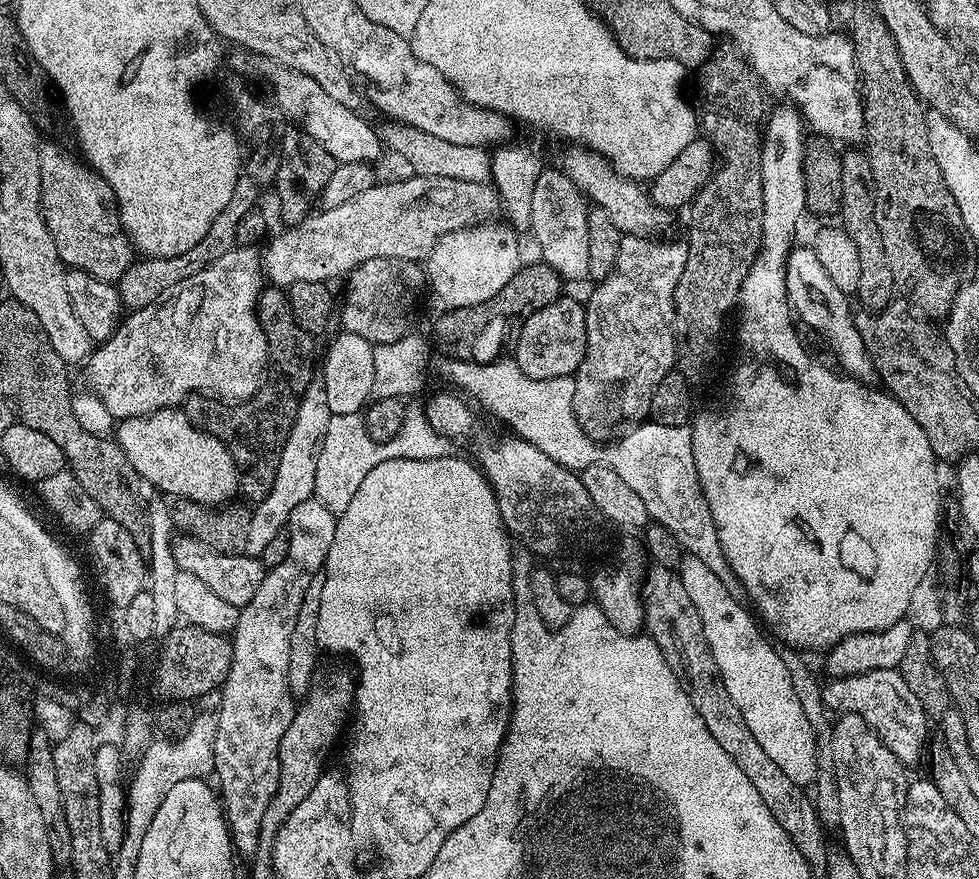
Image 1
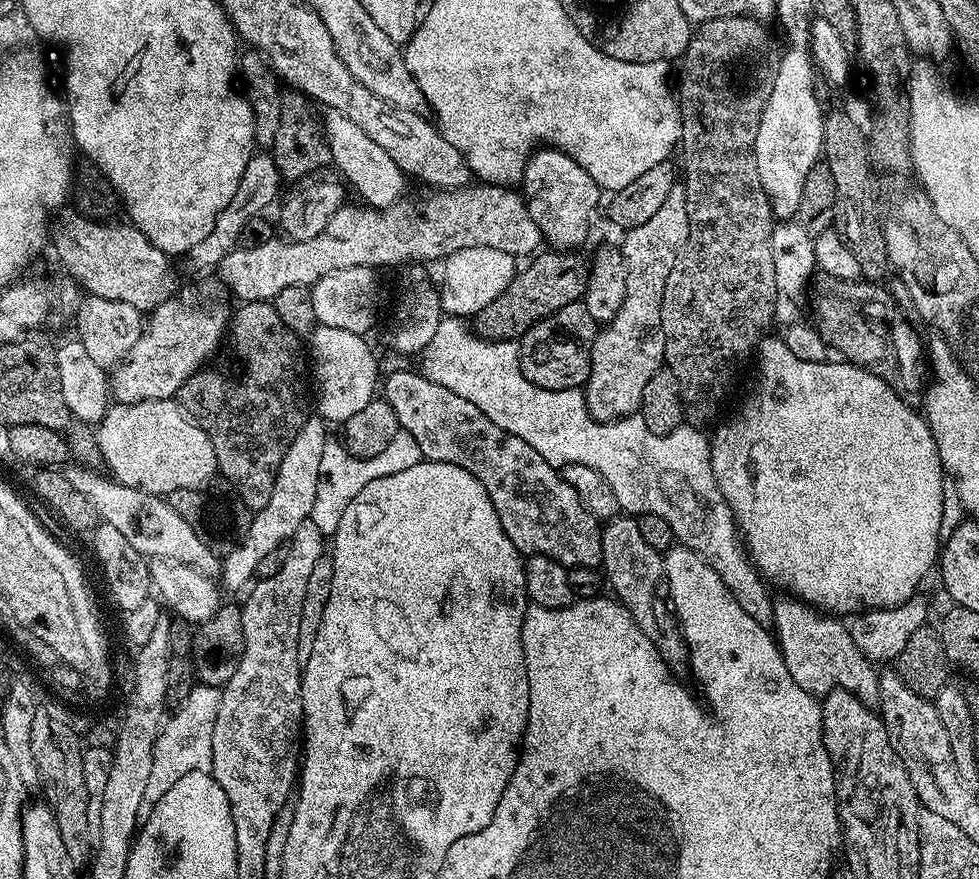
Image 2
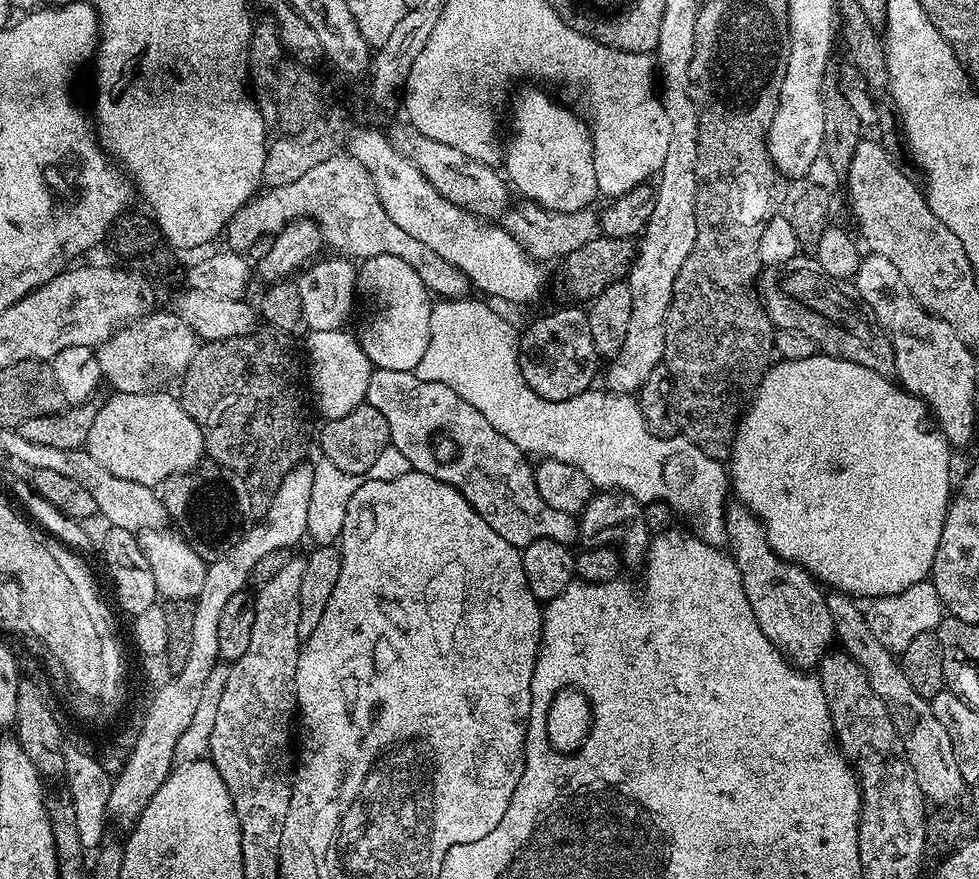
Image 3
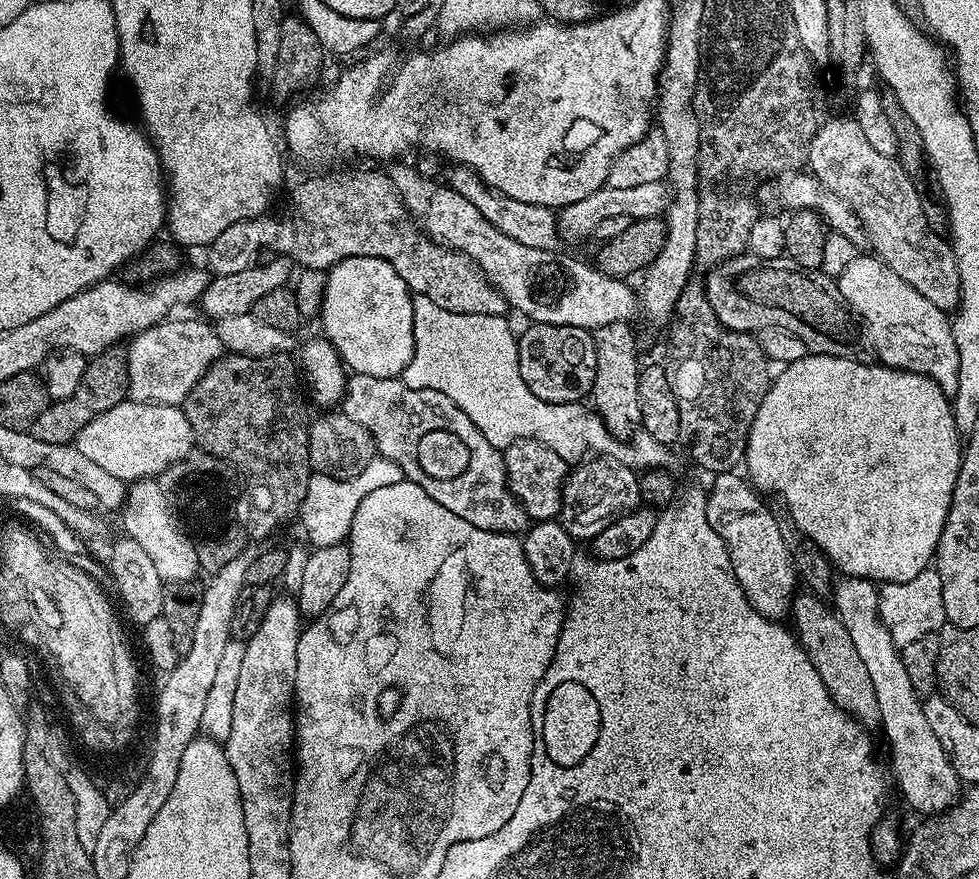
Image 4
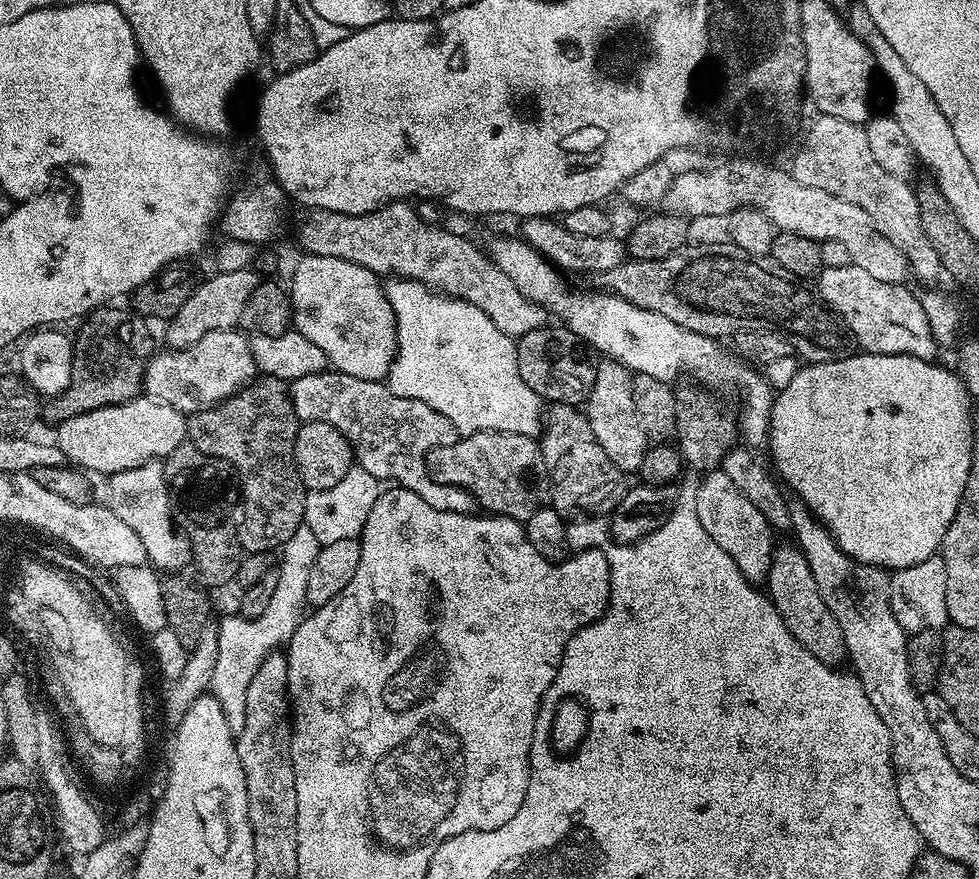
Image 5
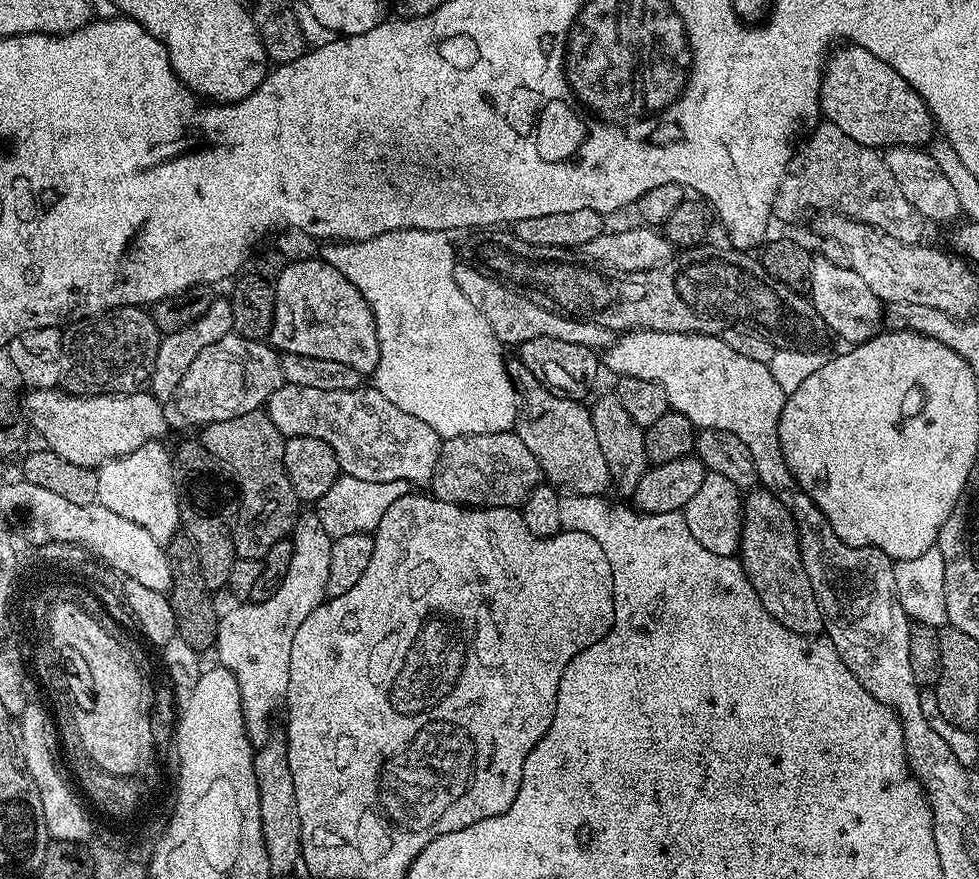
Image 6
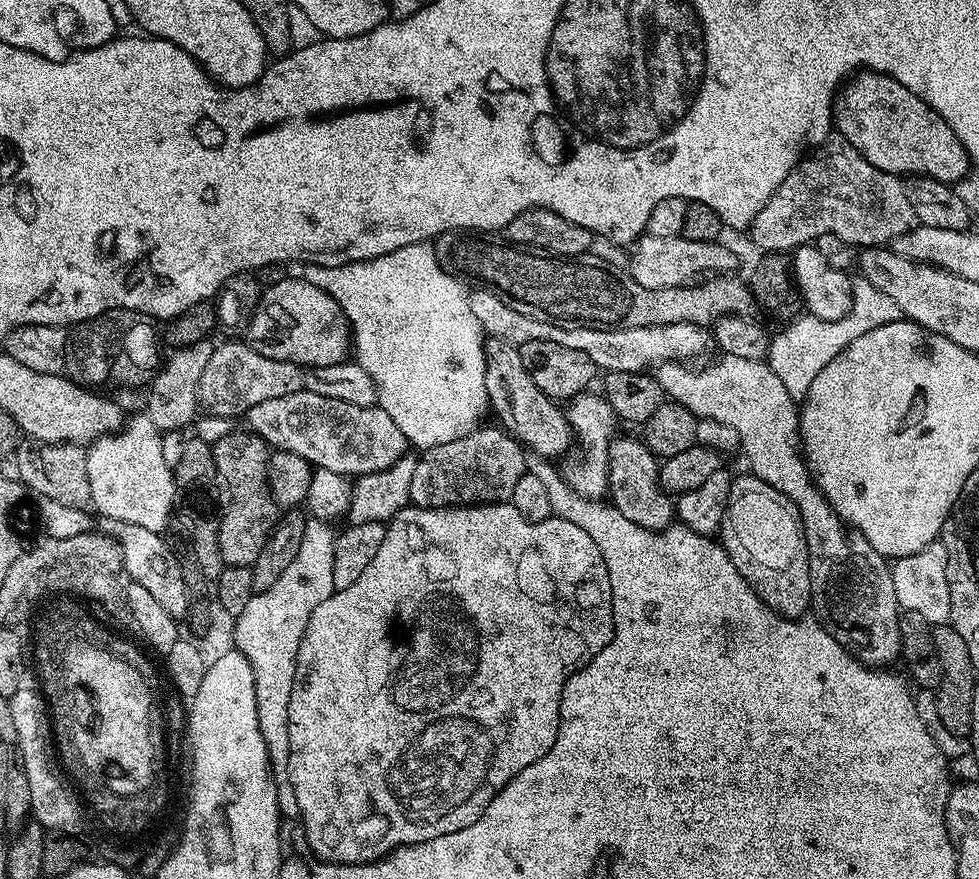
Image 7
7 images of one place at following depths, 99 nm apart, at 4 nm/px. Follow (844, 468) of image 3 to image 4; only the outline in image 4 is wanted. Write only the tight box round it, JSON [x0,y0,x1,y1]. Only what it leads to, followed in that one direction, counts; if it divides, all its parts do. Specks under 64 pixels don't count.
[743,354,962,582]

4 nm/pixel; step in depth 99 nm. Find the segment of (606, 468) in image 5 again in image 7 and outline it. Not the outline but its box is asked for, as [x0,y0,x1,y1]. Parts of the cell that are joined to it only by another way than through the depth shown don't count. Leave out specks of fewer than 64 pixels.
[484,338,573,458]

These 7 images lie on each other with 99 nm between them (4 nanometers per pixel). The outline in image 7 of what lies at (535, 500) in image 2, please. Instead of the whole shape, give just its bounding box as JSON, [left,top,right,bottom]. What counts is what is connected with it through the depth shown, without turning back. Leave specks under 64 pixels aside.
[246,390,410,478]

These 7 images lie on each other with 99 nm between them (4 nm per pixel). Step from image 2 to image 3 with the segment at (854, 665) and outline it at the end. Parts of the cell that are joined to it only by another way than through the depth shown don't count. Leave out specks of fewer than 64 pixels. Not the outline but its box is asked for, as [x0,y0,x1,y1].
[727,502,836,670]

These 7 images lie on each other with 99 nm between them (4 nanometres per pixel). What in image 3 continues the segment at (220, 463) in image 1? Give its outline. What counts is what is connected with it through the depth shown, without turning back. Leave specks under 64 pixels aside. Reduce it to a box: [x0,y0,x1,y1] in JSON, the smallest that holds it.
[86,391,206,488]

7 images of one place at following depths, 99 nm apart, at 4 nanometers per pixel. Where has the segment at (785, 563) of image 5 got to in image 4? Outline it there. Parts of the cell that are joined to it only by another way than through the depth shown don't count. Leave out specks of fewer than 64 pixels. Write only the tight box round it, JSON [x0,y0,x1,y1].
[790,594,880,725]

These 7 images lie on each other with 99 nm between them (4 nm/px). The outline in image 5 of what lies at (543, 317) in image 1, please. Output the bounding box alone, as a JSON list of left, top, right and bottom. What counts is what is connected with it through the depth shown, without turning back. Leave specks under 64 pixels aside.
[516,326,598,406]

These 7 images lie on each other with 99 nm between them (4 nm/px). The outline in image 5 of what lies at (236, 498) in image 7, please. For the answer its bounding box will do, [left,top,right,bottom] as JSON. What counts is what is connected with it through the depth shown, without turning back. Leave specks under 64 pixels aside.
[186,375,306,553]

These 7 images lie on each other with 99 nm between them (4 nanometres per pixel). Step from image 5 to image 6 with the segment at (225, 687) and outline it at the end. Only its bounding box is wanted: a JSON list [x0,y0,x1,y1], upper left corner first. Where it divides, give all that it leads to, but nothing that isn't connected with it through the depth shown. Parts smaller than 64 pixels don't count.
[214,514,333,746]

